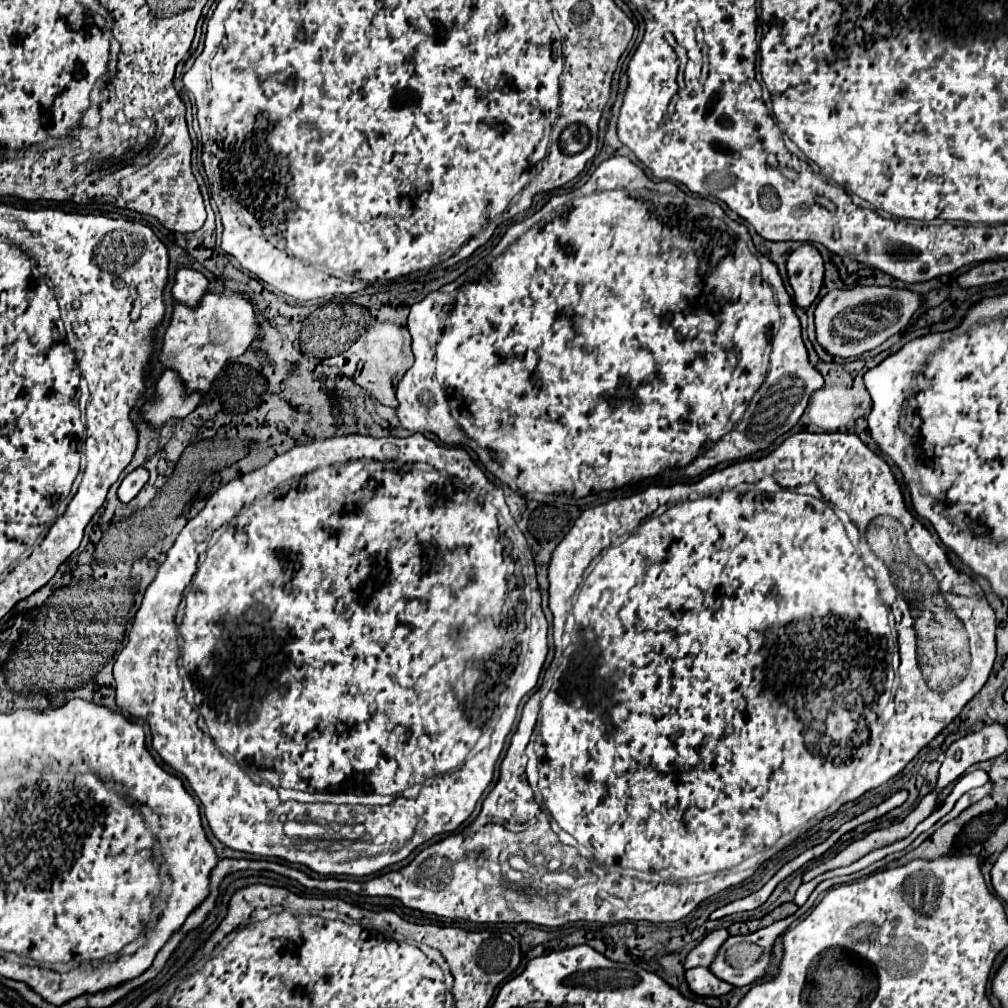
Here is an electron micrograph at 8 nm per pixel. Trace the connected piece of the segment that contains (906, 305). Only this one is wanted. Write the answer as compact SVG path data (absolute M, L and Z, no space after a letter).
M851 287L829 291L815 309L815 331L817 341L839 357L855 357L865 351L879 347L891 335L901 331L913 313L921 307L923 295L911 289L895 287Z

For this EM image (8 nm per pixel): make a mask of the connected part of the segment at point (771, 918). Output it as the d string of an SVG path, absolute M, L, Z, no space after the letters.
M783 903L783 905L779 905L777 909L773 909L769 915L765 915L763 919L759 919L759 921L757 921L757 929L767 927L767 925L771 925L771 923L779 921L779 919L785 919L785 917L793 915L797 909L799 909L799 907L797 907L795 903Z

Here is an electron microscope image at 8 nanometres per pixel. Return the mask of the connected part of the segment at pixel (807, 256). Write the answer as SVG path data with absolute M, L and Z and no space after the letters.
M809 243L801 245L789 255L787 273L789 273L789 283L795 291L797 305L807 309L815 301L823 285L825 267L823 267L821 253Z

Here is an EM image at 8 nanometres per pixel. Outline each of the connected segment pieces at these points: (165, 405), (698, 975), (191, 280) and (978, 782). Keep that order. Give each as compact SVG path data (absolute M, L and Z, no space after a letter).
M165 369L157 383L157 397L143 405L143 415L153 427L161 427L175 417L187 417L199 405L199 393L183 397L183 381L171 369Z
M695 967L695 969L687 969L685 973L687 983L691 987L691 991L695 991L697 995L725 995L729 991L733 991L735 987L727 985L725 981L719 981L719 977L711 975L711 971L707 967Z
M179 269L177 271L177 279L175 279L175 285L173 285L173 295L179 303L195 307L203 299L203 293L207 293L207 291L201 291L199 271L189 271L189 269Z
M975 769L975 771L971 771L971 773L965 773L960 779L959 783L955 784L951 793L943 803L935 809L927 819L923 820L925 821L925 831L948 814L962 795L971 789L975 789L975 787L981 787L981 785L989 783L989 775L987 775L983 769Z

